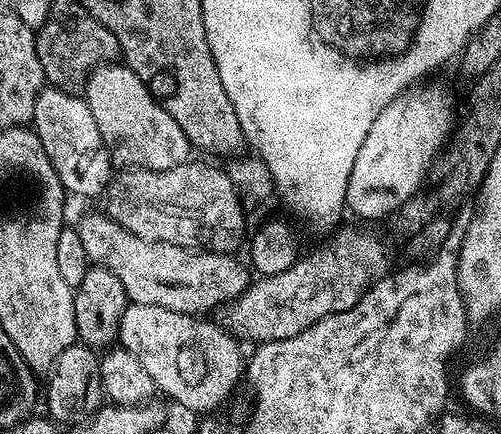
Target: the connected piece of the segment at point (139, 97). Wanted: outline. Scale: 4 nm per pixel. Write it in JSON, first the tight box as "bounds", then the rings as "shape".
{"bounds":[85,65,193,171],"shape":[[[101,65],[87,79],[85,105],[93,113],[93,121],[103,138],[102,146],[111,153],[111,162],[119,169],[138,169],[140,171],[164,171],[188,162],[192,158],[193,148],[190,141],[181,133],[181,125],[169,117],[162,102],[151,96],[148,84],[126,65]]]}

